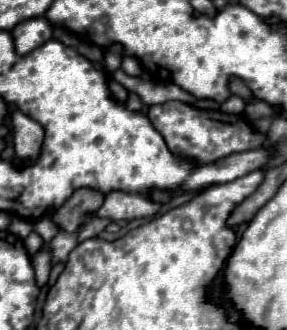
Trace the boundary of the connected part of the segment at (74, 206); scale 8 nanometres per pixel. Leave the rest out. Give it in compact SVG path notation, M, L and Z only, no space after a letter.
M81 187L55 211L55 221L65 231L77 231L79 225L89 221L87 211L99 209L103 199L105 199L105 195L101 191Z

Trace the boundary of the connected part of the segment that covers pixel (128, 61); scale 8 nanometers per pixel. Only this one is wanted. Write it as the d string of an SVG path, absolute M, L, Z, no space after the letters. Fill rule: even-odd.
M124 56L120 68L131 76L140 77L142 74L141 64L135 57Z

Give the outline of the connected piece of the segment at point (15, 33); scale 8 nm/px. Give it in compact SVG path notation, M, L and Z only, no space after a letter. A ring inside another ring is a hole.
M45 17L27 19L27 21L21 21L19 25L15 25L11 29L11 37L15 43L17 55L27 55L29 51L33 51L33 47L39 47L41 43L53 39L51 31L53 31L53 27Z

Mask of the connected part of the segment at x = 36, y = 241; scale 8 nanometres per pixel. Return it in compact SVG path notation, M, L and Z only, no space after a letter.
M34 231L24 240L24 243L30 256L33 256L44 245L41 236Z

